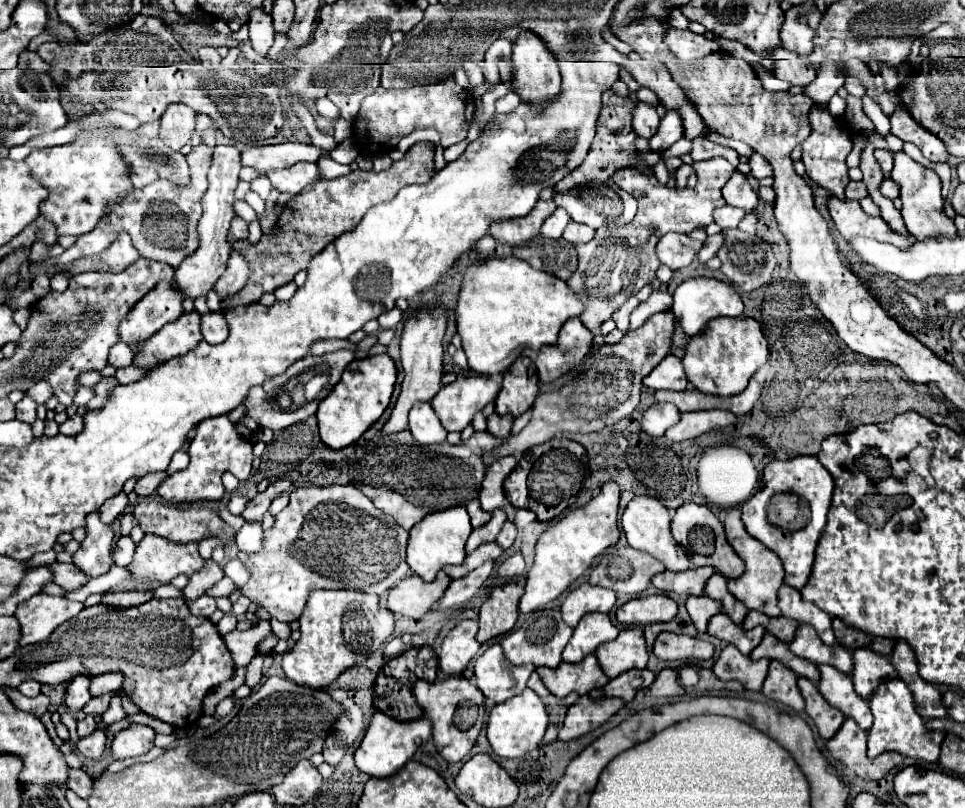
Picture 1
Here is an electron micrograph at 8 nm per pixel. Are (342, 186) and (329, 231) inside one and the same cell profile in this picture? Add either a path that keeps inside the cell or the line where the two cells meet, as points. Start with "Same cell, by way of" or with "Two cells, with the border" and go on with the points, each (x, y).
Same cell, by way of (343, 210), (330, 215)

